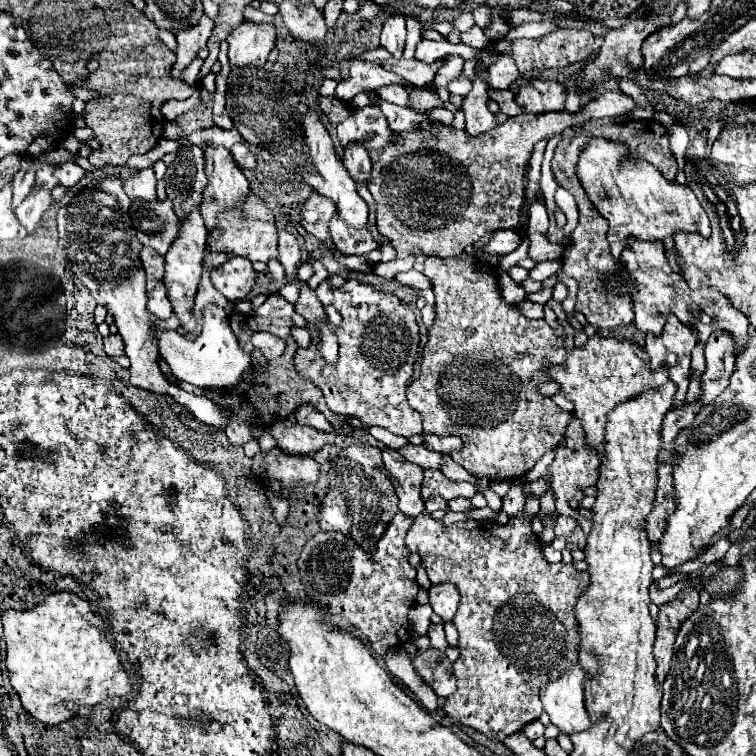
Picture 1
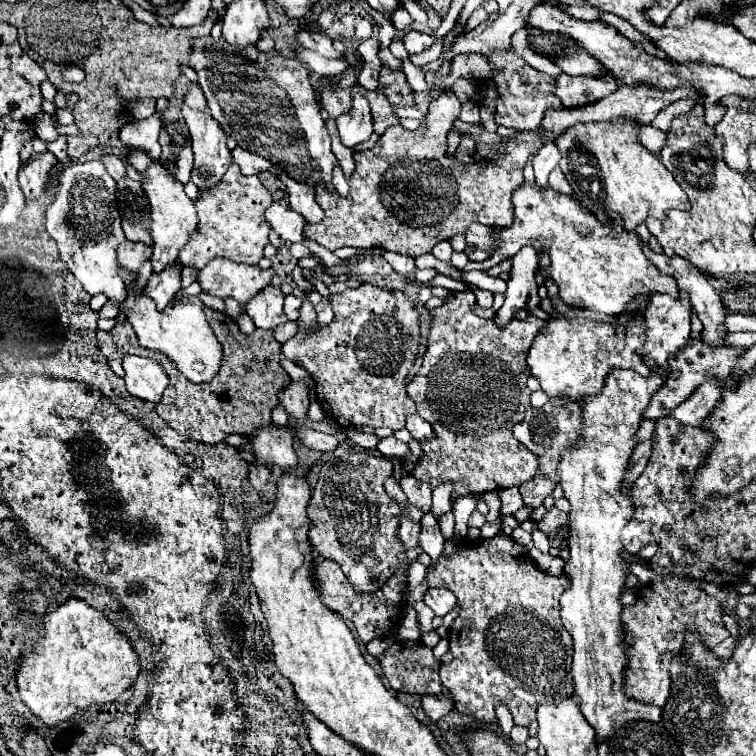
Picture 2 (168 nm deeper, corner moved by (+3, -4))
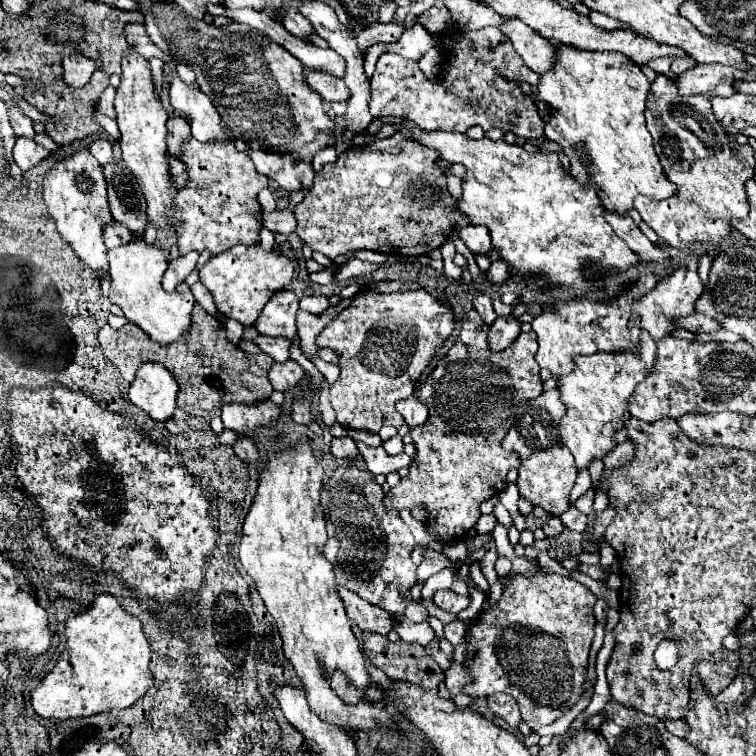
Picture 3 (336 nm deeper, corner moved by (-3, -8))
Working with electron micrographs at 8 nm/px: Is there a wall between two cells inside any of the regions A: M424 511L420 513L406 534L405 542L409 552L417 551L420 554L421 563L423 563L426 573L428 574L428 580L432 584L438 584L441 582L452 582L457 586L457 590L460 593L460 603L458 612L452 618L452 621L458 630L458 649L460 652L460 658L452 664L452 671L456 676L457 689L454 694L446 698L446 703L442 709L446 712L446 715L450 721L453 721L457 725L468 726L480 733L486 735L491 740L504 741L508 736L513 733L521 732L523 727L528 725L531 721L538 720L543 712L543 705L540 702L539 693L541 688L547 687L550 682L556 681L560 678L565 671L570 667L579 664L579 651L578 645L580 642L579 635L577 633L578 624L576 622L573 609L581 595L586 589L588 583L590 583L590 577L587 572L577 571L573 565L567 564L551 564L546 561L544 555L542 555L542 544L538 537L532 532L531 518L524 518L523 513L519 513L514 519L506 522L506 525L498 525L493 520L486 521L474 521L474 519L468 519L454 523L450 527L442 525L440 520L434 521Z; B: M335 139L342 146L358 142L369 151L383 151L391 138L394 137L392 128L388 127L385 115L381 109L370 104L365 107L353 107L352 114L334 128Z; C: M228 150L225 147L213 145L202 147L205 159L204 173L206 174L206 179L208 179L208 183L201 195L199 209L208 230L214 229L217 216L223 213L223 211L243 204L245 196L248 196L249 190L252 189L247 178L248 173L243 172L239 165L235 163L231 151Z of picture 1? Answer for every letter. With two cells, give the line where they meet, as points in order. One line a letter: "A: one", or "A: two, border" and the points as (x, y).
A: one
B: one
C: one

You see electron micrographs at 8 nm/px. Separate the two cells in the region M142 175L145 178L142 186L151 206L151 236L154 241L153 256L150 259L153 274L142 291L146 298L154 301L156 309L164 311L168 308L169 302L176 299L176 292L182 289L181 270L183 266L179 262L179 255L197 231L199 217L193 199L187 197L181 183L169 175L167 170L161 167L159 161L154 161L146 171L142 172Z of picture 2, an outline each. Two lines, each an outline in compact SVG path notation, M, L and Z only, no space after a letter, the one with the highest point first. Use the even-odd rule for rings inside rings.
M154 161L142 175L145 178L142 186L151 206L151 236L154 244L150 262L153 273L160 274L179 261L180 251L187 246L189 239L192 239L192 235L197 231L199 217L193 199L187 197L181 183L169 175L159 161Z
M177 261L168 270L161 271L160 274L153 273L142 290L146 298L154 301L154 306L159 311L168 308L169 302L176 299L176 292L182 289L182 267L181 262Z

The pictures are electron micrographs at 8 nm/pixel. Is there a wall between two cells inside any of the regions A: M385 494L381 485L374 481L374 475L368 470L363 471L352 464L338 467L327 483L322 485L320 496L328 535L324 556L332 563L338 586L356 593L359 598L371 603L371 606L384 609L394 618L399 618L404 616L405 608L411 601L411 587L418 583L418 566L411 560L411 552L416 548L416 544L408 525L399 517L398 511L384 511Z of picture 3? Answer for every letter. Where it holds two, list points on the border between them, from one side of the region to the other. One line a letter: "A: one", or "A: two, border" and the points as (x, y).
A: one

